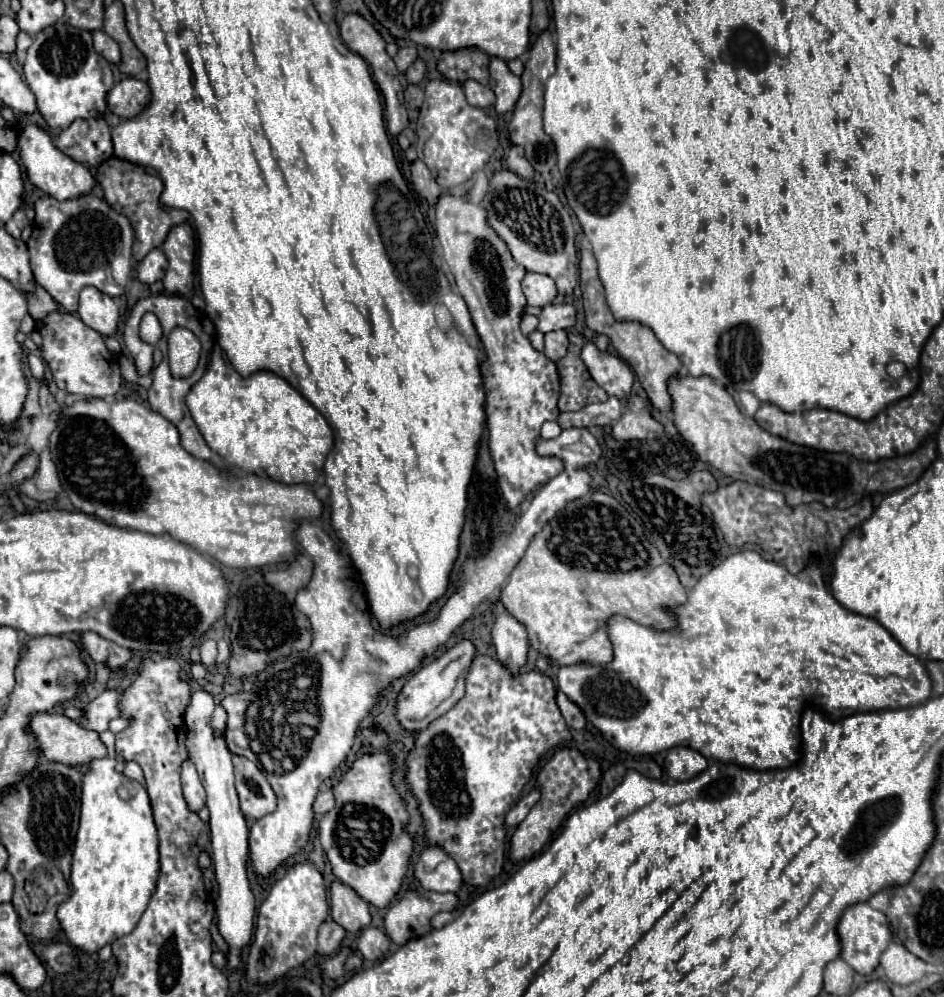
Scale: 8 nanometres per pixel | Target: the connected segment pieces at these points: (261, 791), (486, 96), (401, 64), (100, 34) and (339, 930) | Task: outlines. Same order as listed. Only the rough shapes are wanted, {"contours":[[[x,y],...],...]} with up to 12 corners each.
{"contours":[[[234,755],[240,809],[260,819],[276,809],[270,783],[250,759]],[[466,81],[464,93],[472,107],[494,105],[494,91],[478,81]],[[414,45],[400,47],[394,63],[398,71],[406,71],[418,57]],[[94,31],[96,53],[120,63],[120,47],[104,31]],[[332,919],[318,929],[318,953],[338,951],[346,933]]]}

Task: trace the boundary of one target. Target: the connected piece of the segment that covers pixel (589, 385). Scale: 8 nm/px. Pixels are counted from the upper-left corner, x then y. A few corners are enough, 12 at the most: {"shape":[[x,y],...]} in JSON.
{"shape":[[570,333],[556,363],[562,385],[558,409],[578,411],[606,401],[580,359],[584,337]]}

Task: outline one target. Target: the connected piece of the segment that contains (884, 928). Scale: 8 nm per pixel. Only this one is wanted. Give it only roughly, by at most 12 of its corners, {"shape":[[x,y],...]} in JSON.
{"shape":[[850,905],[836,929],[840,957],[860,975],[892,939],[884,913]]}

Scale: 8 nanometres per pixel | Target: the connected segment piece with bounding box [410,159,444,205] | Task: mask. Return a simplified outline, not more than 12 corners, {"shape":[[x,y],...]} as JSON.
{"shape":[[426,163],[410,165],[410,181],[430,205],[444,189],[436,183]]}

